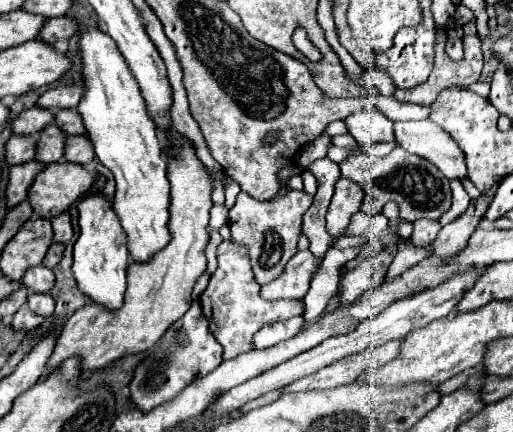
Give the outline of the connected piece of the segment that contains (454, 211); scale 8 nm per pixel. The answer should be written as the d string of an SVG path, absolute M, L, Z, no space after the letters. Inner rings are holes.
M450 181L450 183L452 183L452 205L439 219L441 226L445 226L457 217L460 217L460 215L468 209L468 205L470 205L470 197L468 197L468 193L464 191L462 183L460 183L460 181Z

